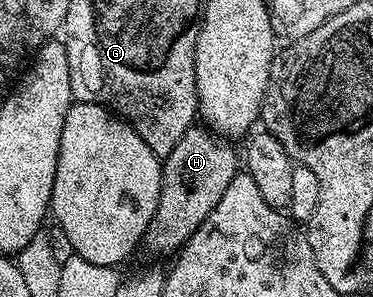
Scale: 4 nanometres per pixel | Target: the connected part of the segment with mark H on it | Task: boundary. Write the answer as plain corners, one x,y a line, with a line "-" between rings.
205,126
190,128
176,142
172,154
162,161
162,181
160,182
159,205
156,206
155,216
147,226
144,237
144,248
155,252
158,256
177,253
196,234
200,222
212,214
216,202
228,190
228,182
240,171
240,156
234,153
229,139
211,132

